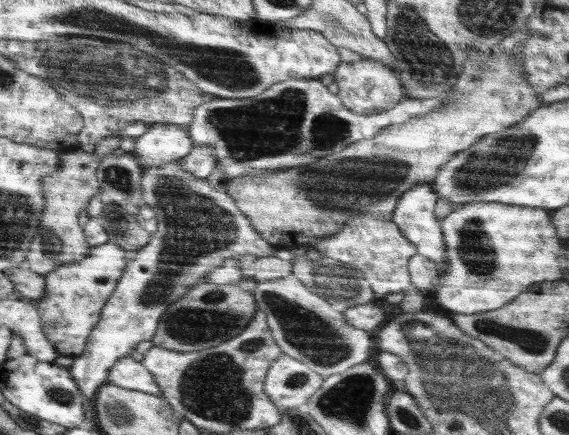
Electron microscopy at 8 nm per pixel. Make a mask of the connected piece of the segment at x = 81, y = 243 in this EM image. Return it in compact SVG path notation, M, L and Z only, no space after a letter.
M76 147L59 156L60 165L55 166L55 173L41 179L46 206L40 218L39 230L31 241L25 265L43 278L64 264L85 259L85 255L89 253L91 246L86 243L78 218L89 205L90 198L100 190L97 180L97 154L81 151Z

